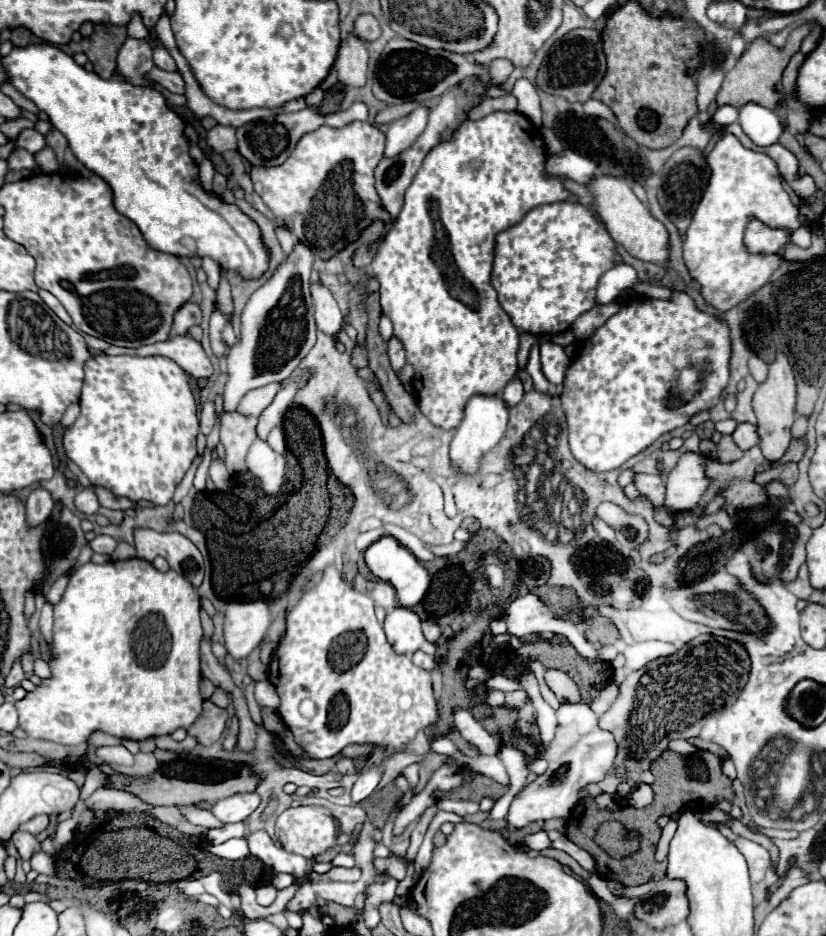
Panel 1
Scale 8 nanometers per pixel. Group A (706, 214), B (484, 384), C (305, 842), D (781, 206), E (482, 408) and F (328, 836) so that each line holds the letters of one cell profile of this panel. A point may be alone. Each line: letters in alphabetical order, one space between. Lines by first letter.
A D
B
C F
E

